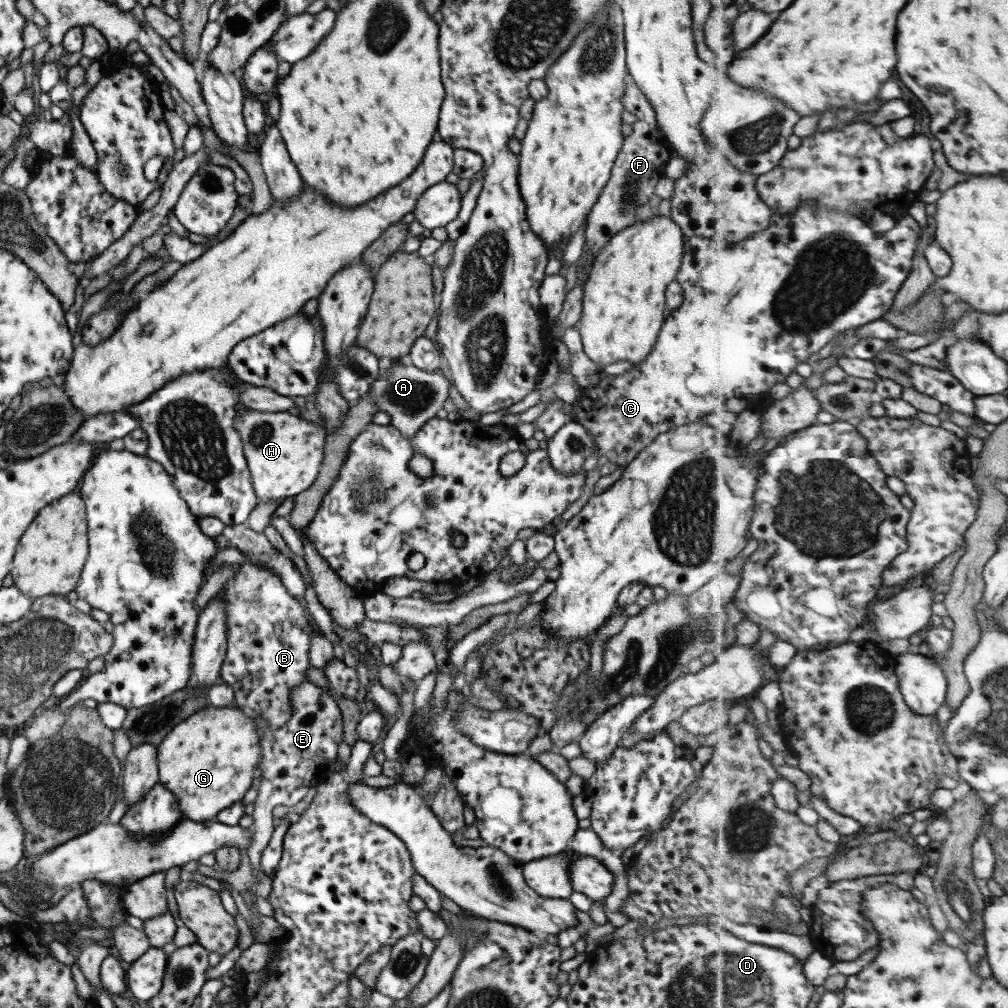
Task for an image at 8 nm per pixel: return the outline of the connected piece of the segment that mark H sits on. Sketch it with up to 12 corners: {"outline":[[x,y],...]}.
{"outline":[[238,412],[253,494],[311,487],[326,430],[287,412]]}

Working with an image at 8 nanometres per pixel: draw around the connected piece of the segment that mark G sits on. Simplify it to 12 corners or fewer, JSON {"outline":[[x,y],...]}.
{"outline":[[207,706],[156,746],[158,783],[211,820],[258,774],[252,714]]}

